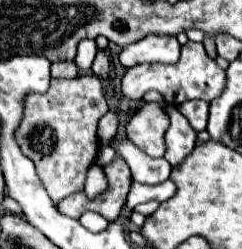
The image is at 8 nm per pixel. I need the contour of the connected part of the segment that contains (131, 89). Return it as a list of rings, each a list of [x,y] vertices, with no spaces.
[[[188,41],[184,47],[182,47],[182,57],[176,65],[136,65],[136,67],[130,67],[126,69],[124,77],[122,77],[122,93],[134,101],[142,99],[144,93],[148,93],[150,89],[158,91],[164,101],[168,105],[174,105],[178,107],[180,103],[188,101],[188,99],[202,99],[202,101],[212,101],[214,97],[222,95],[226,87],[226,71],[220,69],[216,65],[214,59],[208,57],[206,49],[202,43],[194,43],[194,41]]]

